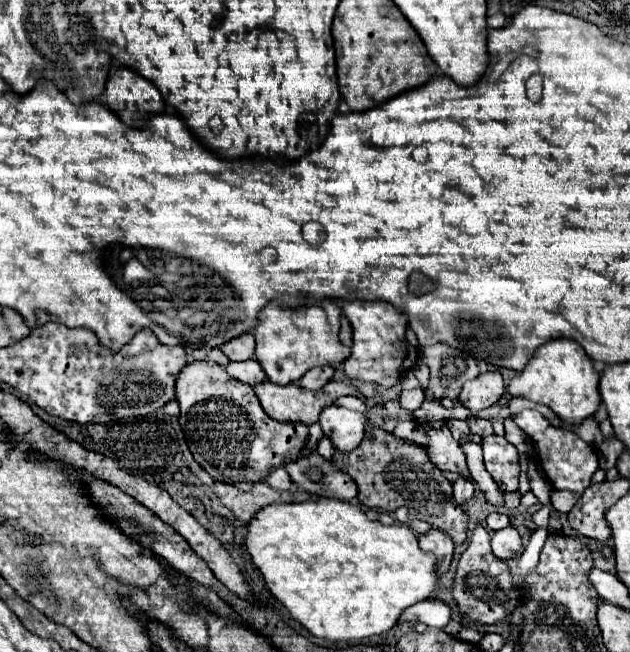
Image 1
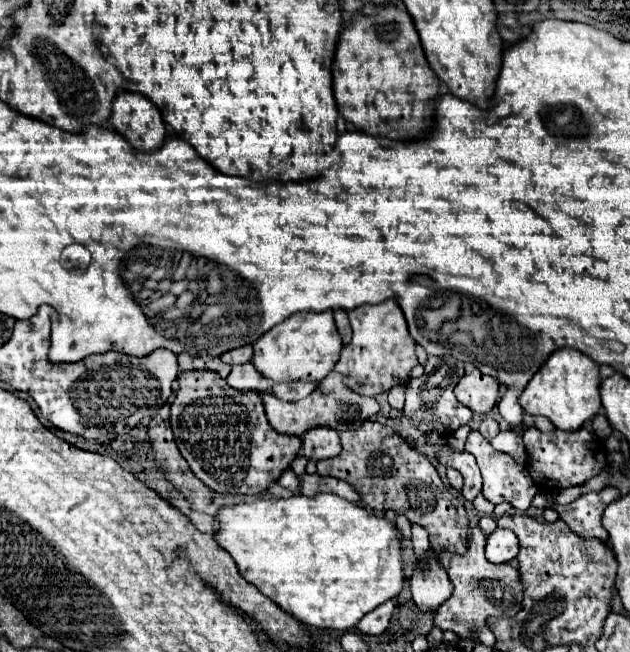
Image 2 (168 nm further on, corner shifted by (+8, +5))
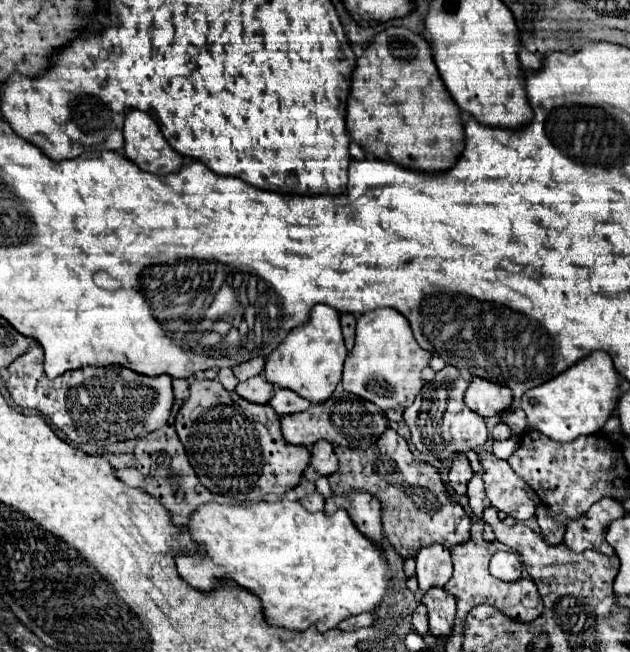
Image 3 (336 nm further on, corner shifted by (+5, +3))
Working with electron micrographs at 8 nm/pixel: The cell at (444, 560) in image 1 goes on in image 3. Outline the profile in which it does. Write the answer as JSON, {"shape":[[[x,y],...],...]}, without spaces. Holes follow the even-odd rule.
{"shape":[[[431,587],[425,591],[421,603],[427,607],[431,635],[451,635],[451,623],[455,619],[455,597],[449,595],[443,587]]]}

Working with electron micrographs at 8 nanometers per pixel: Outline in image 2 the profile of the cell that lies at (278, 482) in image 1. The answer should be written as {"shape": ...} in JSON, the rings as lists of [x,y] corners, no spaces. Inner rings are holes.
{"shape":[[[292,469],[284,471],[278,483],[280,483],[280,485],[284,485],[286,489],[290,489],[292,493],[298,493],[298,491],[300,491],[300,477],[296,477],[296,475],[292,473]]]}

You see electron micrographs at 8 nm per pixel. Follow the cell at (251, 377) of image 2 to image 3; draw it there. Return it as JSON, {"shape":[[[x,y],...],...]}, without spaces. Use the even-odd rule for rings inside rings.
{"shape":[[[255,375],[255,377],[239,383],[235,393],[251,403],[269,403],[271,395],[275,393],[275,387],[269,381],[265,381],[261,375]]]}

